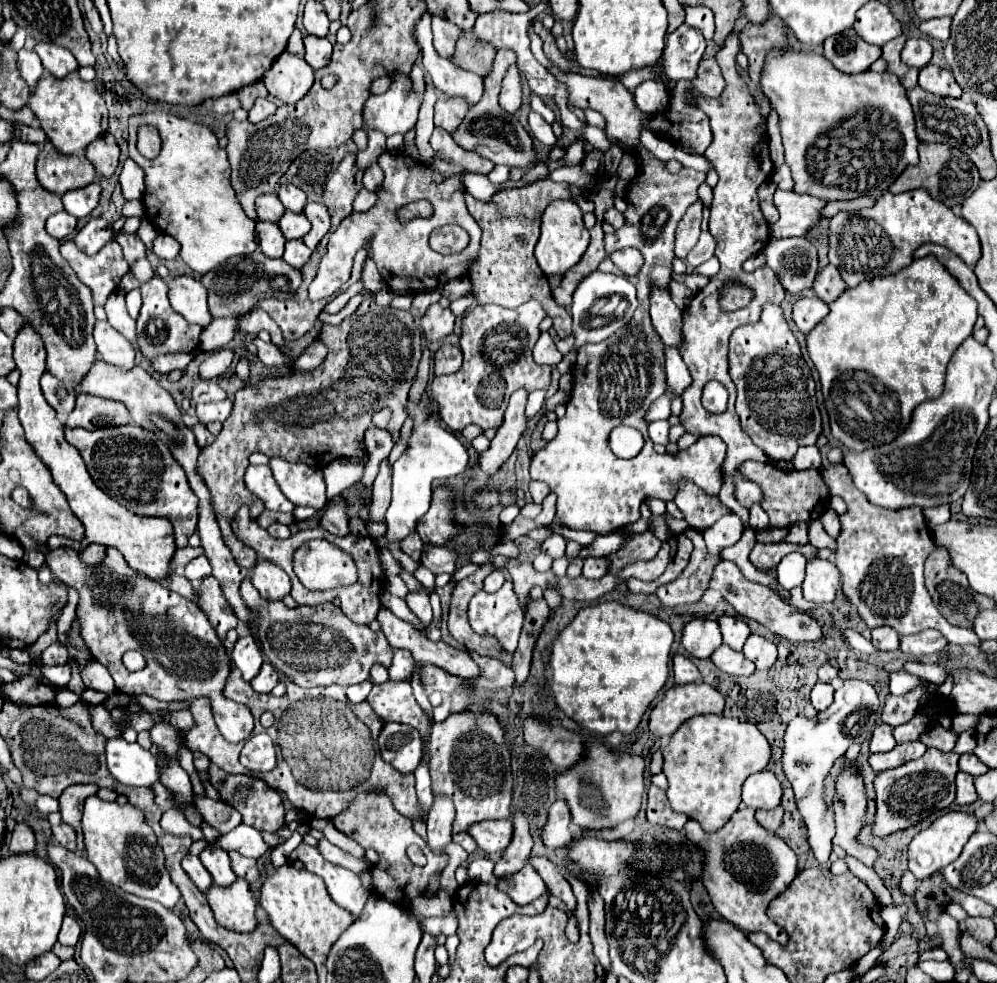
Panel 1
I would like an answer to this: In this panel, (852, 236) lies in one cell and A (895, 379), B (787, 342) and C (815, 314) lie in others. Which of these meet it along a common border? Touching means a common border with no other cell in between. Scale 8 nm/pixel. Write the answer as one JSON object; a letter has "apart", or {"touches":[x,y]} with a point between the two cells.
{"A":{"touches":[880,276]},"B":"apart","C":"apart"}

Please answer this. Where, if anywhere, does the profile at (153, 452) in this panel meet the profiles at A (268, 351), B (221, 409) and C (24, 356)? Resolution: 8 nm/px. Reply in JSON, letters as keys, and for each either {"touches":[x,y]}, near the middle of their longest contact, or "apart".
{"A":"apart","B":"apart","C":{"touches":[111,496]}}

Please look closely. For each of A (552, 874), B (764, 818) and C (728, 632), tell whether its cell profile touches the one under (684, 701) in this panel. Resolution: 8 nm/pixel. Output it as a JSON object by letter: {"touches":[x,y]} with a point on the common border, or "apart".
{"A":"apart","B":"apart","C":"apart"}

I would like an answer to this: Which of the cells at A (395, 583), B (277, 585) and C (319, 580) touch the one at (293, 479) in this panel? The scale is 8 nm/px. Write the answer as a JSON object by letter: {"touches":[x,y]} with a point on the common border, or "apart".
{"A":"apart","B":"apart","C":"apart"}

